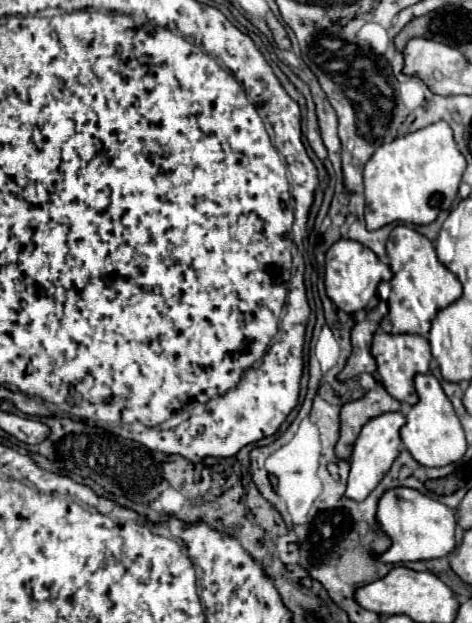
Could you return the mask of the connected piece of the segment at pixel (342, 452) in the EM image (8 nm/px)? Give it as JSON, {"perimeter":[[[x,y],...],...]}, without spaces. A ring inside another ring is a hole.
{"perimeter":[[[376,383],[374,389],[370,389],[364,397],[350,401],[340,411],[340,439],[336,443],[336,455],[340,459],[350,459],[354,441],[360,433],[360,429],[374,417],[388,413],[388,411],[400,411],[402,403],[388,395],[382,383]]]}

